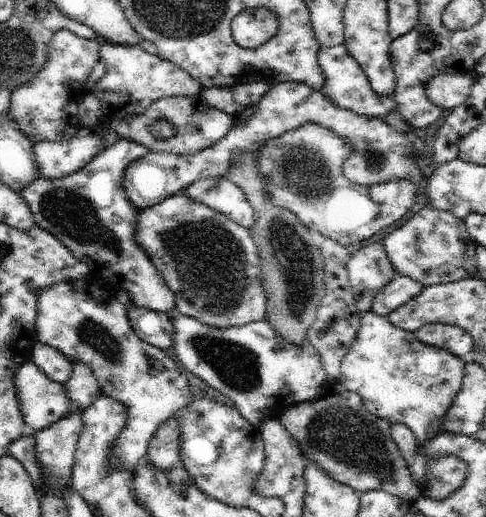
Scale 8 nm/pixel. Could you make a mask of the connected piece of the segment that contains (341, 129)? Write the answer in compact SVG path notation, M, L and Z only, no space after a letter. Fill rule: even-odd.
M273 83L262 96L253 115L246 122L235 121L231 130L211 148L190 155L150 152L142 159L133 161L127 167L123 181L128 201L141 211L158 205L174 194L183 193L198 180L224 178L233 159L239 155L250 154L254 159L259 158L262 155L262 146L267 141L282 137L307 123L320 124L331 129L351 147L351 155L341 169L342 175L345 175L350 183L371 188L403 179L420 190L418 184L424 180L424 176L416 163L415 147L405 134L394 131L381 118L359 116L353 111L334 107L319 90L312 89L307 84Z

